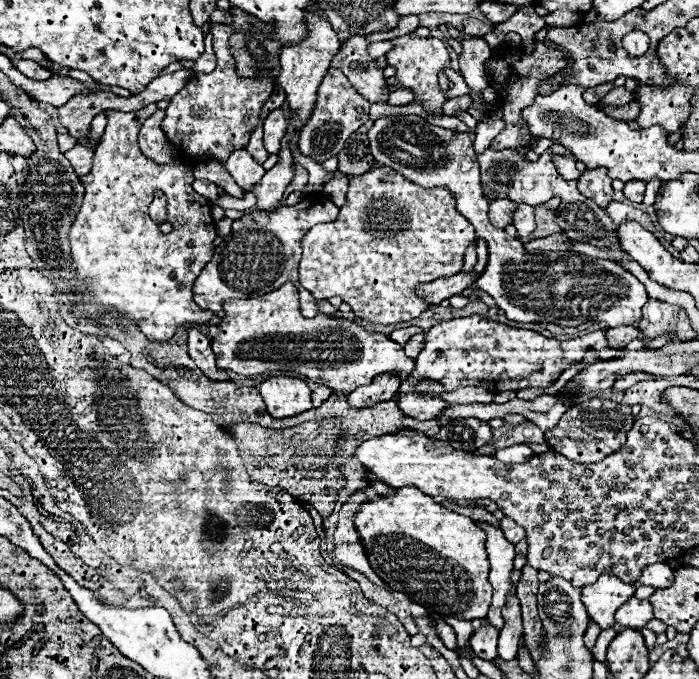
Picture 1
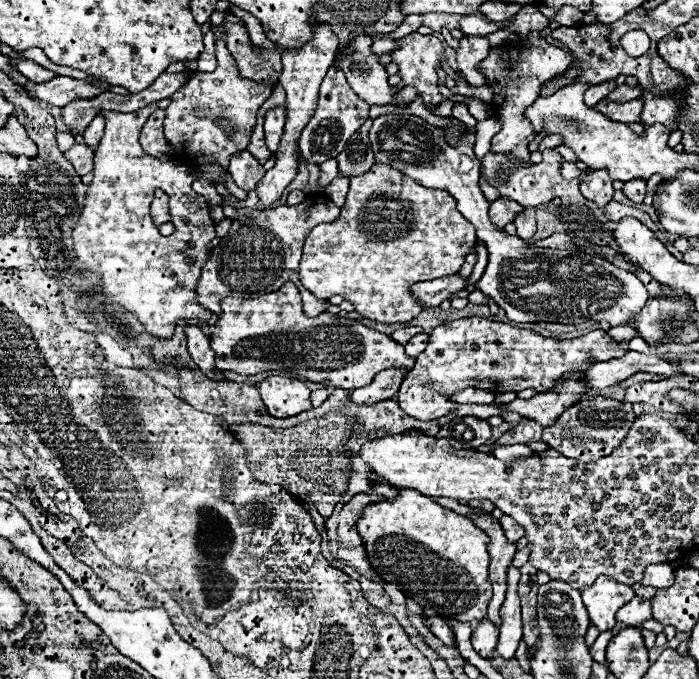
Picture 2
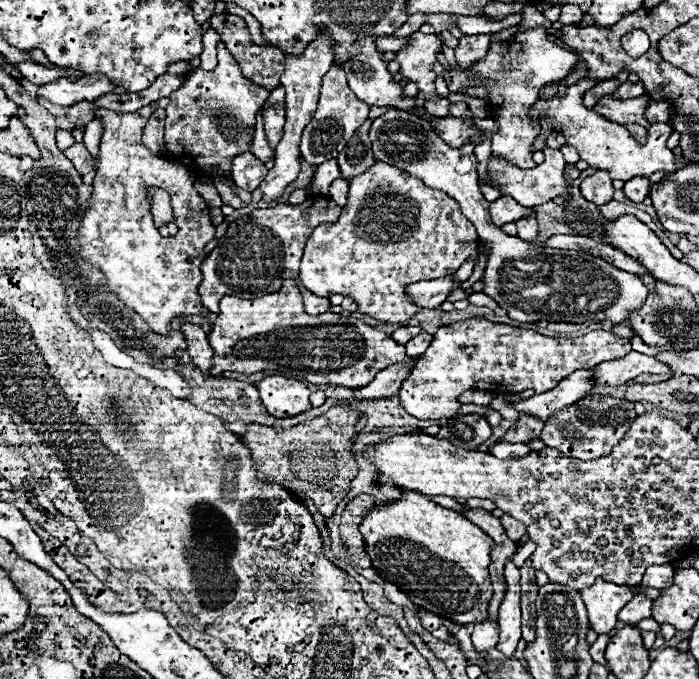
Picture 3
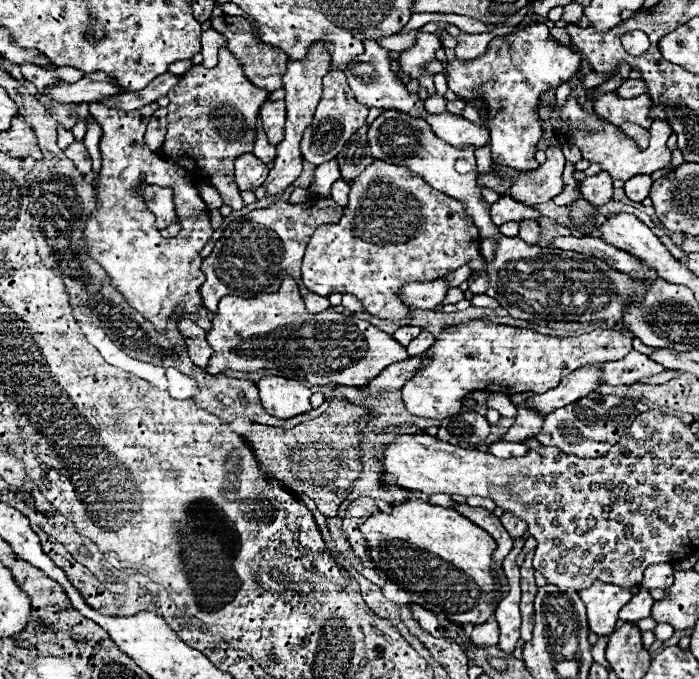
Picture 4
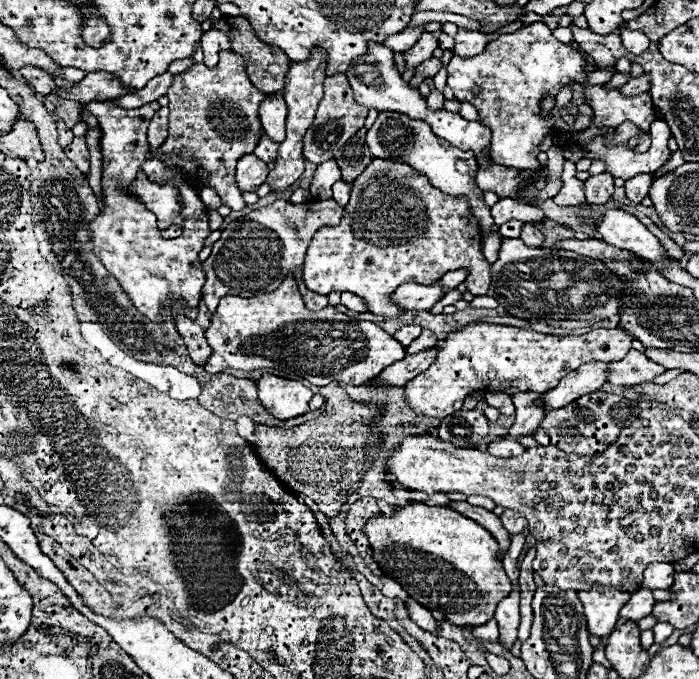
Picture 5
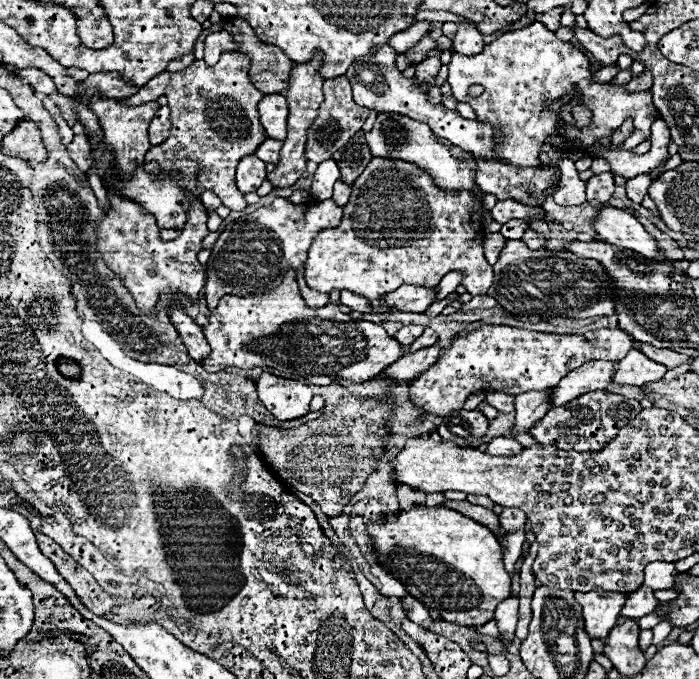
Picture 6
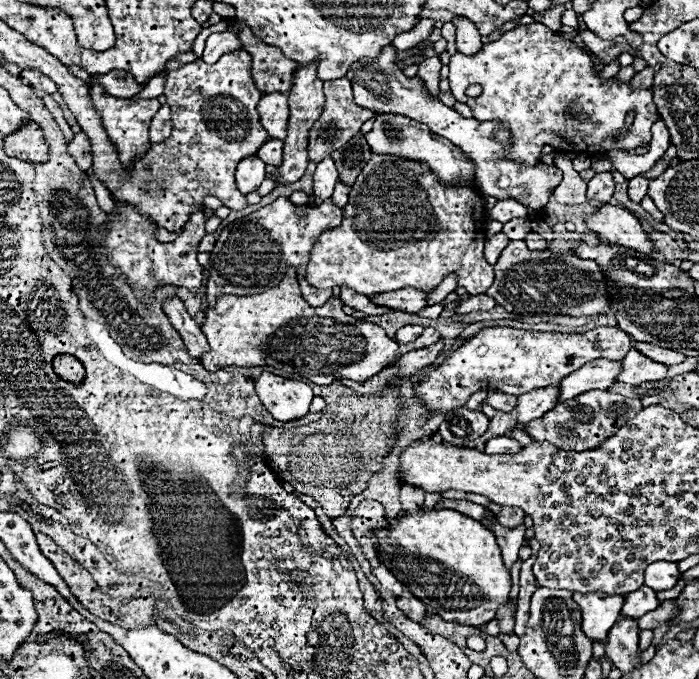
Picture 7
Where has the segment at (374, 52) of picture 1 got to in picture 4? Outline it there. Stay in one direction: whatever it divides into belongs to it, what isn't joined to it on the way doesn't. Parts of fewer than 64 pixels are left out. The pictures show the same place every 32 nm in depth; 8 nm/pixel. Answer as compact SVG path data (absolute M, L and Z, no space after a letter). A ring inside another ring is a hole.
M416 30L408 32L408 34L392 34L392 36L386 36L386 38L380 38L378 44L384 48L384 50L390 50L390 52L402 52L406 50L408 46L412 46L416 38Z

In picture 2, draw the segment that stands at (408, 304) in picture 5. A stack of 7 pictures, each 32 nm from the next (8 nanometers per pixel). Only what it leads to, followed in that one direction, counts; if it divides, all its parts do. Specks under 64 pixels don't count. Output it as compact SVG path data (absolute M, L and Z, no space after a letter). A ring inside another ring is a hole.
M456 274L456 276L436 278L430 282L418 282L412 286L412 292L426 308L434 308L434 306L440 306L444 300L448 300L452 294L464 290L466 284L468 284L468 278L462 278Z

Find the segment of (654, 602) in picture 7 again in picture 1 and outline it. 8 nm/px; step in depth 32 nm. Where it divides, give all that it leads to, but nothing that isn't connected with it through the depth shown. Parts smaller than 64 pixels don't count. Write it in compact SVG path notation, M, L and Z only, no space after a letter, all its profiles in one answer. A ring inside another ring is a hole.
M630 598L620 610L616 610L616 624L622 628L634 628L640 630L652 620L652 606L648 600Z

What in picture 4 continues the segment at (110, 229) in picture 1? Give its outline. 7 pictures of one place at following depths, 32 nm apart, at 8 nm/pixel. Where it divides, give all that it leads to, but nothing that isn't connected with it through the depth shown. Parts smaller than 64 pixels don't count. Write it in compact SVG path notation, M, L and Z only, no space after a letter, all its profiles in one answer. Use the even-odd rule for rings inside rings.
M152 102L140 110L122 112L102 104L90 104L90 112L100 122L104 134L100 140L102 166L94 194L96 210L88 216L82 234L88 256L106 270L112 286L116 286L116 290L124 294L124 300L152 322L156 330L164 332L174 312L198 314L202 308L198 292L204 282L200 252L214 230L210 226L208 206L194 188L188 170L164 162L144 144L146 124L158 108L160 106ZM140 184L172 188L176 216L182 228L176 238L160 236L154 224L154 214L148 210L140 192Z

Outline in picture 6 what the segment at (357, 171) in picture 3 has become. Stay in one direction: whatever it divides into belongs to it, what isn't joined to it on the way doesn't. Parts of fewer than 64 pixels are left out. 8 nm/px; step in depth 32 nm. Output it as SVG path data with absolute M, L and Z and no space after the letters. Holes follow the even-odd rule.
M364 130L356 132L336 154L332 154L332 158L336 160L340 172L342 172L342 178L346 184L352 184L364 170L364 166L370 162L372 154L370 154L370 148L364 140Z

